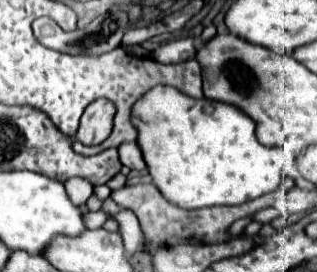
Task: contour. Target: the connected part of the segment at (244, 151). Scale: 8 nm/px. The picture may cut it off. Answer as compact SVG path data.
M154 87L154 91L144 95L138 101L138 107L134 107L132 123L138 127L138 145L154 185L166 199L170 199L170 203L178 203L182 209L240 205L276 191L284 177L282 149L260 145L256 139L256 123L234 105L208 99L190 99L180 91L174 91L174 87Z

